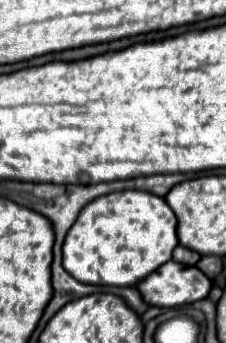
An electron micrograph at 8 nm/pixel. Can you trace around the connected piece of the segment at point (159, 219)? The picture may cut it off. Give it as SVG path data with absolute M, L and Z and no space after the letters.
M125 190L99 196L87 204L63 244L63 268L79 282L105 286L137 286L147 274L171 260L177 242L177 218L165 198Z

